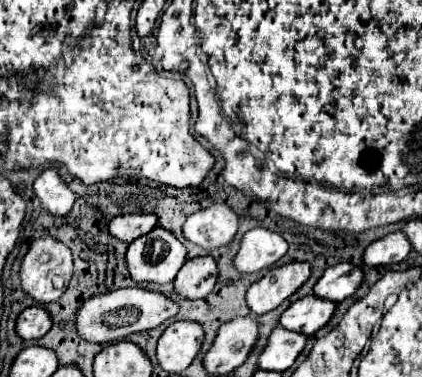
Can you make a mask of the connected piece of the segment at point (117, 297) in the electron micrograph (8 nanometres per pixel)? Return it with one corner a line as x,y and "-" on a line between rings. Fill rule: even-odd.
139,286
121,288
115,292
95,294
87,298
87,302
83,302
83,306
79,306
79,310
75,312
75,330
83,340
91,344
109,344
115,340
123,340
129,334
157,328
177,312
179,312
179,304
169,300
163,294
157,294

